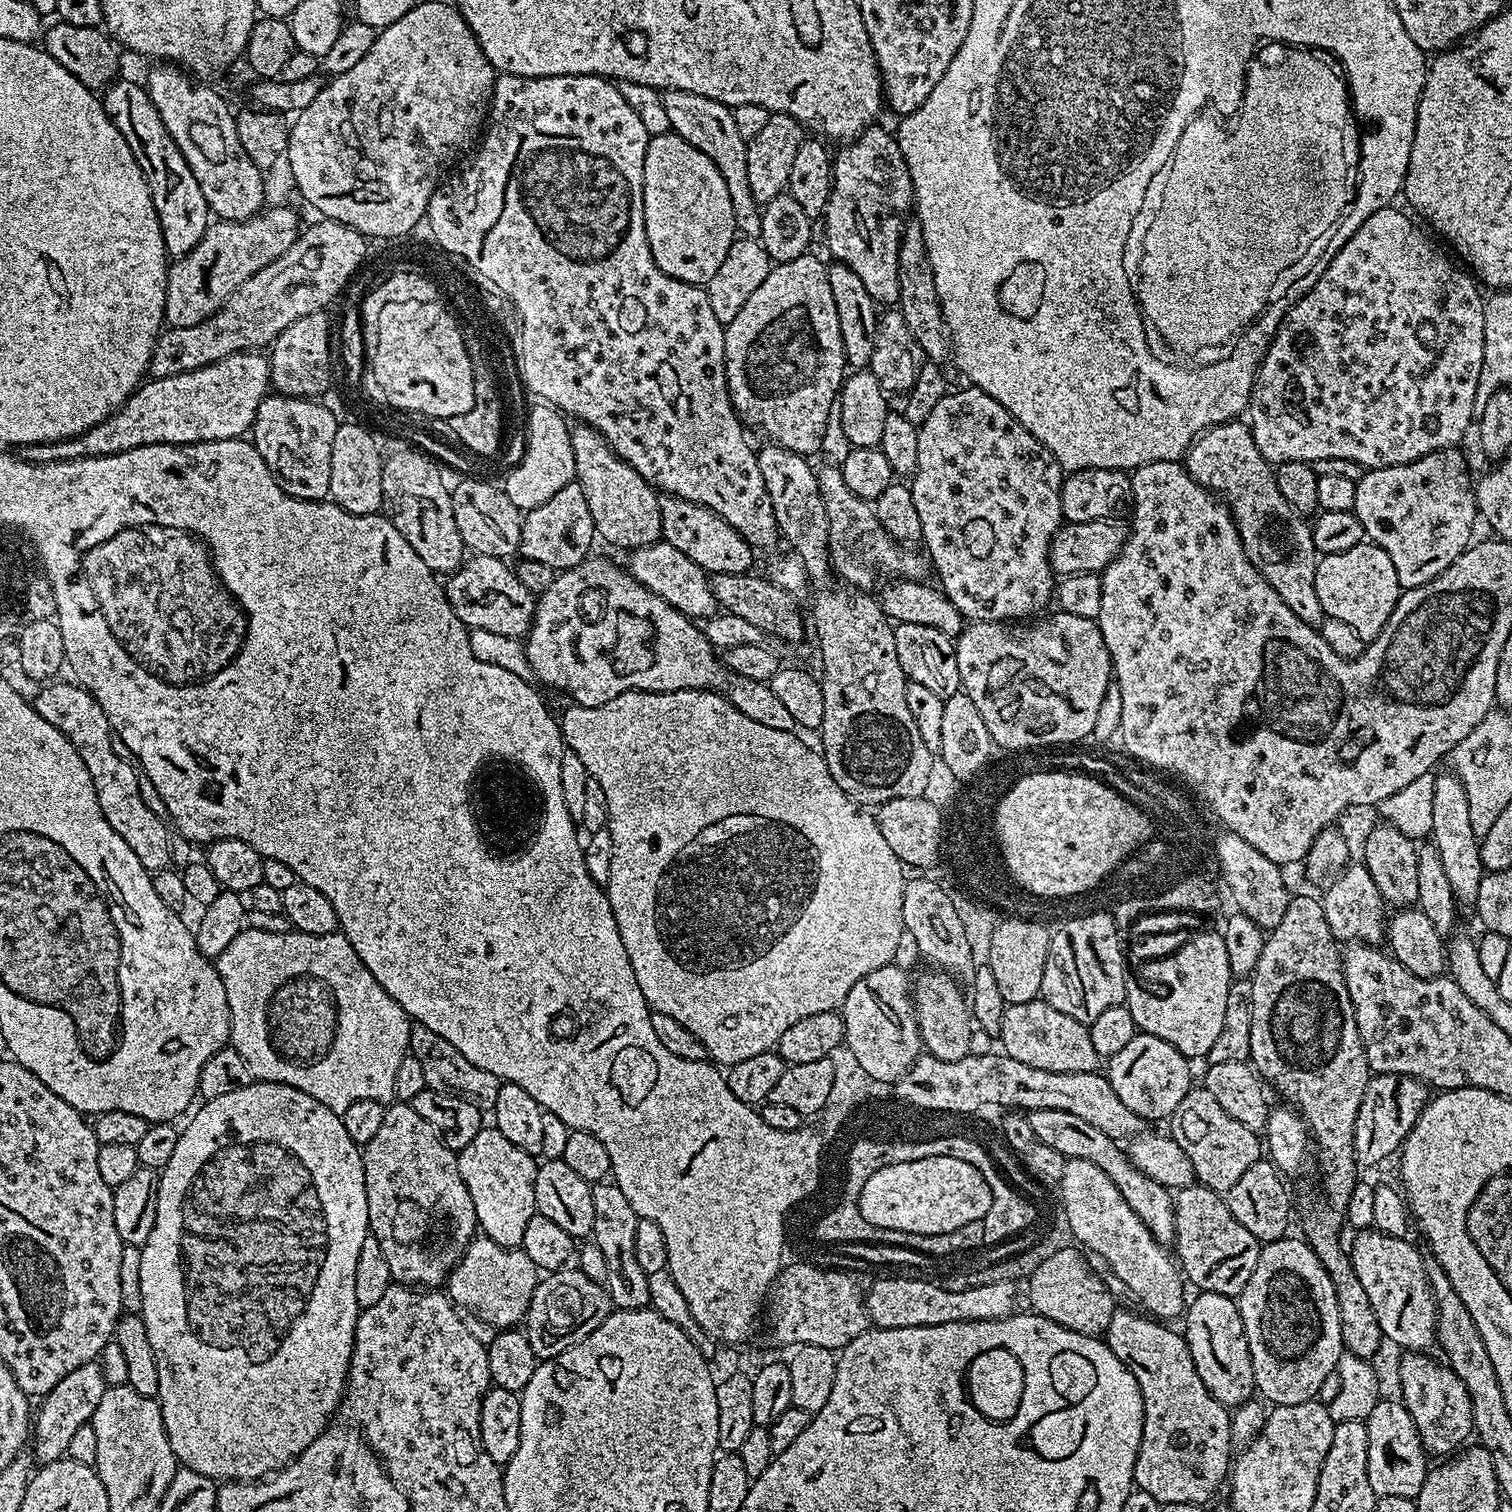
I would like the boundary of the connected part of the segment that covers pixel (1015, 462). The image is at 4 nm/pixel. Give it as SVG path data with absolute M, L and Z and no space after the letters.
M967 387L961 392L952 390L945 394L938 402L938 406L934 406L934 410L930 410L930 418L926 418L926 422L919 425L918 466L916 475L911 477L910 487L914 494L914 506L918 509L918 516L922 518L922 544L928 547L926 556L931 567L940 575L939 587L948 595L950 602L954 602L954 606L958 606L961 616L972 622L981 620L1020 622L1025 618L1032 618L1043 613L1048 599L1051 601L1054 596L1054 573L1048 555L1052 539L1061 524L1065 523L1062 514L1062 486L1066 473L1054 458L1054 454L1050 450L1046 450L1046 446L1042 446L1042 442L1038 442L1038 438L1034 438L1034 434L1027 432L997 400L990 398L990 394L986 394L978 387Z

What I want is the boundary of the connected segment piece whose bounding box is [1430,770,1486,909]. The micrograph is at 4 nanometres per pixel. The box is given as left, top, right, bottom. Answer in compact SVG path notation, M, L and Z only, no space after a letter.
M1451 770L1439 773L1434 782L1433 828L1430 840L1441 855L1443 869L1446 870L1447 881L1450 882L1457 905L1461 909L1471 909L1478 898L1478 886L1486 875L1486 869L1480 861L1480 845L1474 834L1474 826L1470 826L1470 802L1466 802L1462 782Z

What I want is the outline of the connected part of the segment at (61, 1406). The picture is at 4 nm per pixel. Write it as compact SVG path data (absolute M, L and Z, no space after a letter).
M91 1360L70 1370L70 1374L66 1374L66 1378L62 1378L62 1382L54 1386L54 1390L44 1395L39 1401L40 1409L37 1412L35 1409L34 1421L30 1426L30 1452L41 1465L67 1457L74 1433L91 1421L94 1410L98 1410L98 1402L102 1402L102 1394L109 1386L104 1381L99 1363Z

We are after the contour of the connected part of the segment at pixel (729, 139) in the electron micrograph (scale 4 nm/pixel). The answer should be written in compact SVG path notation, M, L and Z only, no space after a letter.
M673 88L663 93L662 99L669 129L686 142L690 142L690 146L702 150L702 154L706 154L706 158L710 158L710 162L718 166L718 174L722 174L722 182L726 182L726 190L730 190L730 202L734 206L737 229L745 237L759 237L760 208L754 194L750 194L750 178L746 178L748 145L734 126L732 108L714 98L702 98L702 94L690 94L686 90Z

